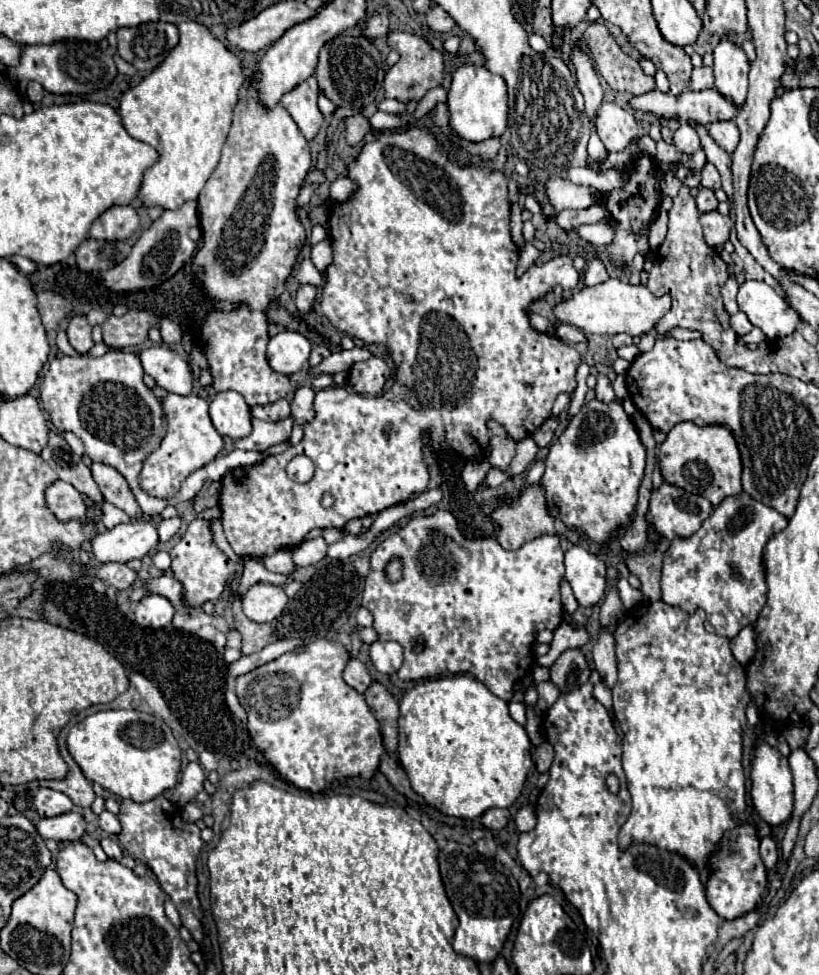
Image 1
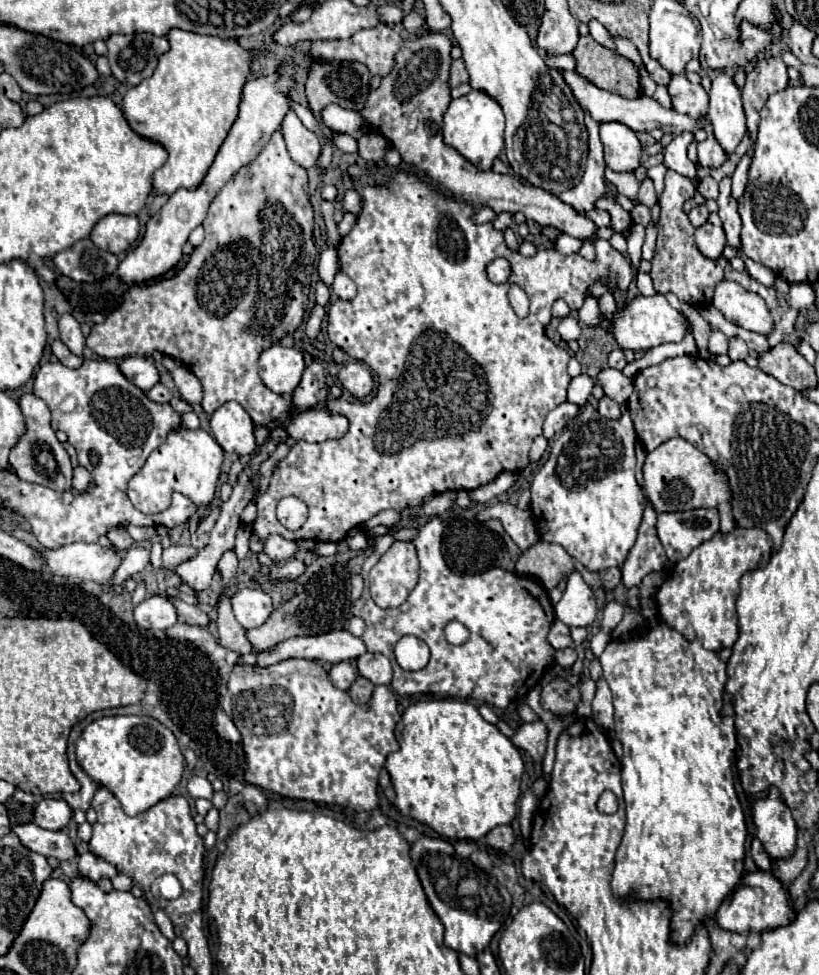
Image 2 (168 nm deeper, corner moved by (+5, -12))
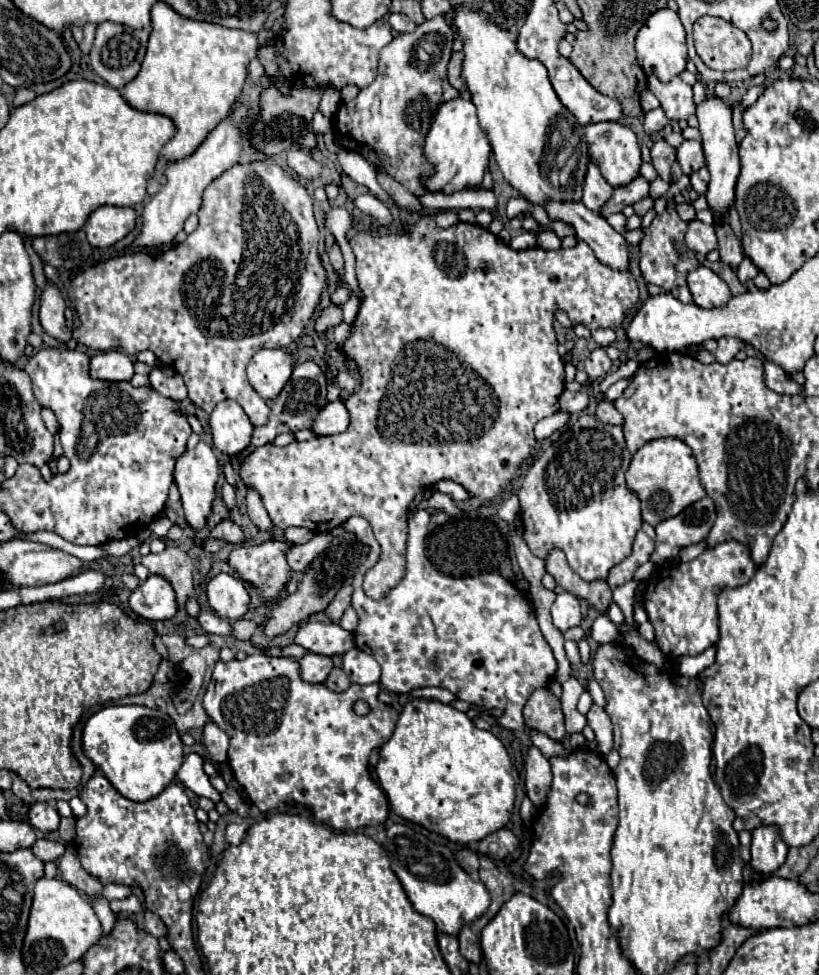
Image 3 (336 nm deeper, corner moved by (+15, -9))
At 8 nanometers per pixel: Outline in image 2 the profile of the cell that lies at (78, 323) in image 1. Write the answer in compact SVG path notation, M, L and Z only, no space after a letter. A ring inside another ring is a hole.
M62 315L58 321L60 329L60 341L78 357L82 357L84 351L84 335L80 331L80 323L72 315Z

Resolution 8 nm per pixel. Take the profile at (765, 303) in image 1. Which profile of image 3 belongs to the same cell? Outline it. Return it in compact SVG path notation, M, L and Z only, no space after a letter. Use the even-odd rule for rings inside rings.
M698 266L688 274L688 288L694 304L700 308L720 308L732 298L728 284L706 266Z

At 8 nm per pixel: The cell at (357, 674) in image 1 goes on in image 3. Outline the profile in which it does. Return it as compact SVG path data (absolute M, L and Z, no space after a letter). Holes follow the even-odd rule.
M306 654L298 660L300 664L300 678L304 682L324 682L328 678L328 672L334 668L332 658L320 656L320 654Z

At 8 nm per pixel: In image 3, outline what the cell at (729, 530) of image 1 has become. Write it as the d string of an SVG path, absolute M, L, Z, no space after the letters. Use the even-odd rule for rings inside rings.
M730 540L712 550L704 550L692 562L680 562L644 594L644 608L654 626L656 644L668 656L696 656L718 642L716 600L722 588L738 588L756 572L756 564L744 544ZM666 628L670 636L666 636Z

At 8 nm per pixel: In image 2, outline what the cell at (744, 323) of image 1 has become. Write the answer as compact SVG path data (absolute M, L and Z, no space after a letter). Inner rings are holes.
M732 337L732 339L730 339L728 355L730 355L732 361L736 361L736 359L746 359L746 357L748 357L748 347L746 347L746 343L744 343L740 337Z

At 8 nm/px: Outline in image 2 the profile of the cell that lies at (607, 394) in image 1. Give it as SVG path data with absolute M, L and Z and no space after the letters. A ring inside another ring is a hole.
M602 397L600 403L598 403L598 413L604 417L604 419L618 419L620 417L620 407L616 401L612 401L610 397Z

